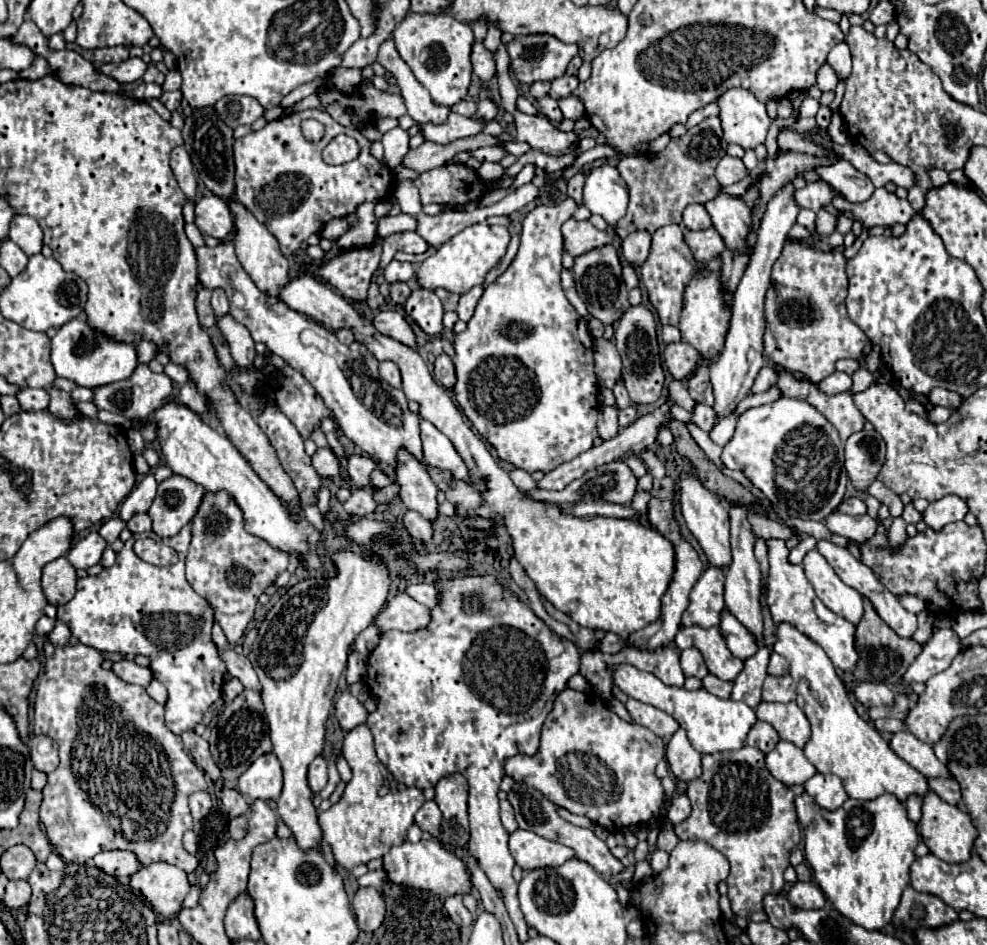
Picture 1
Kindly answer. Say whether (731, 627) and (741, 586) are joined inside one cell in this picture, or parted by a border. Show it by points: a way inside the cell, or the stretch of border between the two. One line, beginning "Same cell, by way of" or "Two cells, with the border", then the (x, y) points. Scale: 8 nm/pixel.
Two cells, with the border (727, 610), (746, 629), (753, 632), (757, 637), (758, 643), (762, 645)

